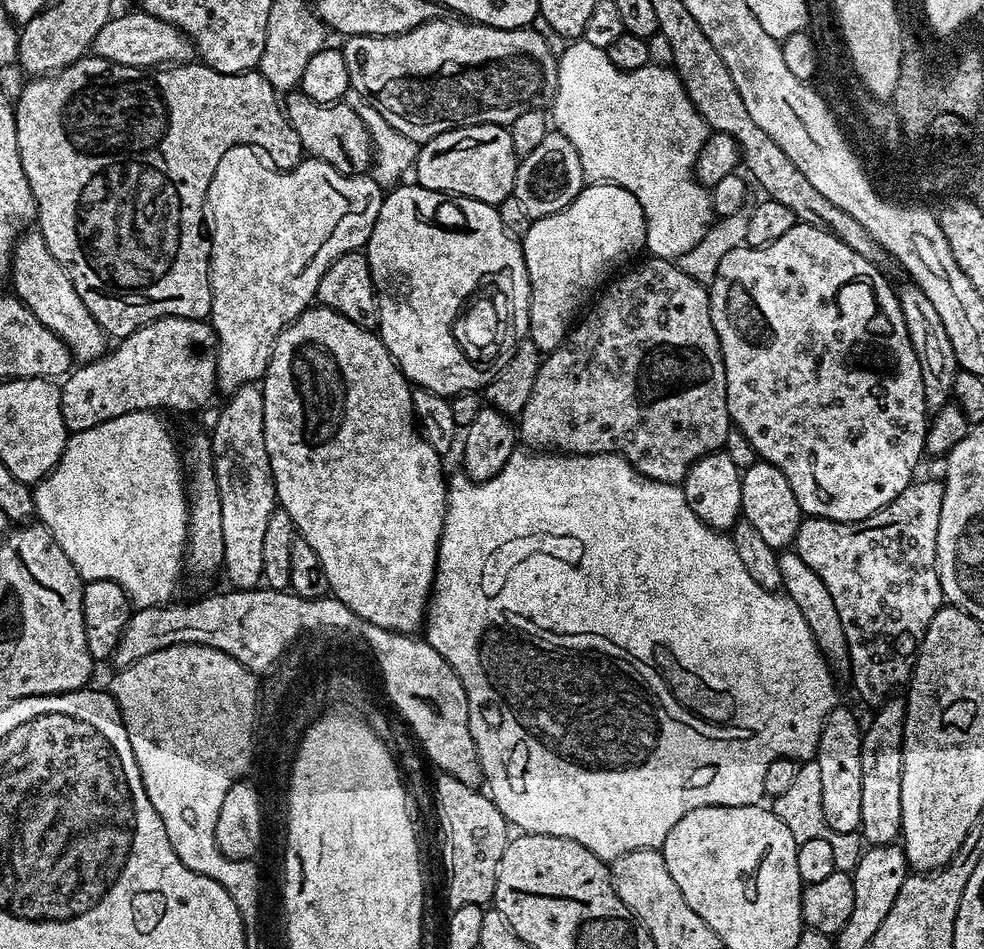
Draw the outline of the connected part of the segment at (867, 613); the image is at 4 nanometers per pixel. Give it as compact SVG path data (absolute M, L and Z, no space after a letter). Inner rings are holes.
M939 479L936 480L920 480L909 484L906 490L902 490L902 494L898 494L890 501L882 510L878 510L873 516L866 517L865 520L851 520L850 522L842 522L841 520L823 520L820 516L804 518L800 521L800 529L794 541L794 550L802 558L802 562L806 562L806 566L810 566L810 570L814 570L814 574L818 574L818 578L822 578L826 590L830 590L830 598L834 598L834 606L838 610L838 618L842 618L842 630L846 634L846 642L848 643L848 666L850 669L850 677L852 676L852 684L856 687L856 692L871 706L879 706L893 695L892 692L896 687L907 685L912 679L912 669L916 667L916 656L920 653L920 644L926 638L926 630L930 626L930 622L934 618L934 614L938 614L940 608L945 607L944 591L940 585L940 575L936 569L936 547L938 546L938 518L942 518L942 494L944 493L944 485Z

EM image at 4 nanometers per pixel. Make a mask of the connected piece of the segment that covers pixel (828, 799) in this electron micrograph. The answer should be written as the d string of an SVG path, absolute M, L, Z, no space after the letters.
M834 706L822 726L815 760L822 773L822 814L829 832L846 834L860 827L862 818L862 724L848 708Z

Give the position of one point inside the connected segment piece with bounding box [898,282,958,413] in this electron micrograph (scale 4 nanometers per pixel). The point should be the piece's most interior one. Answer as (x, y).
(936, 359)

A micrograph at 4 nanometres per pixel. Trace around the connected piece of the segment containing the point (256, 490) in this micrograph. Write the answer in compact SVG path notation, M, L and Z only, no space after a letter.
M243 384L241 388L231 393L227 397L228 400L224 404L224 409L220 412L220 417L216 420L216 425L210 428L210 435L212 438L212 461L214 462L214 470L218 478L218 494L222 498L222 546L224 547L224 567L222 569L223 575L228 575L228 580L233 589L239 590L241 588L255 588L263 581L262 574L262 545L266 535L266 525L270 522L270 514L278 507L276 498L276 483L272 477L272 467L270 466L270 458L266 450L266 434L264 433L264 394L263 391L256 384Z

